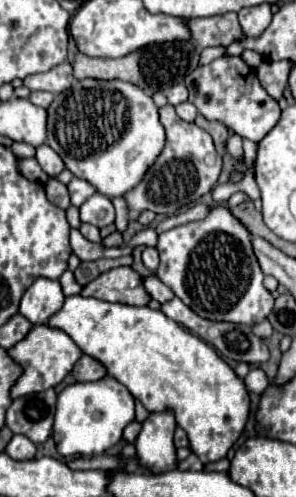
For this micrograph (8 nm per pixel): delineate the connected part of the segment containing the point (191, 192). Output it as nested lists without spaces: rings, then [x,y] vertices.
[[[173,105],[161,107],[159,119],[167,135],[165,147],[161,155],[155,159],[155,163],[147,169],[141,183],[133,187],[131,191],[127,191],[127,195],[123,195],[127,201],[127,209],[129,209],[129,221],[137,221],[139,215],[147,209],[153,213],[161,213],[161,215],[175,215],[183,207],[189,207],[199,197],[209,193],[221,175],[223,159],[215,151],[215,145],[207,131],[203,131],[195,123],[183,121],[175,113]]]

